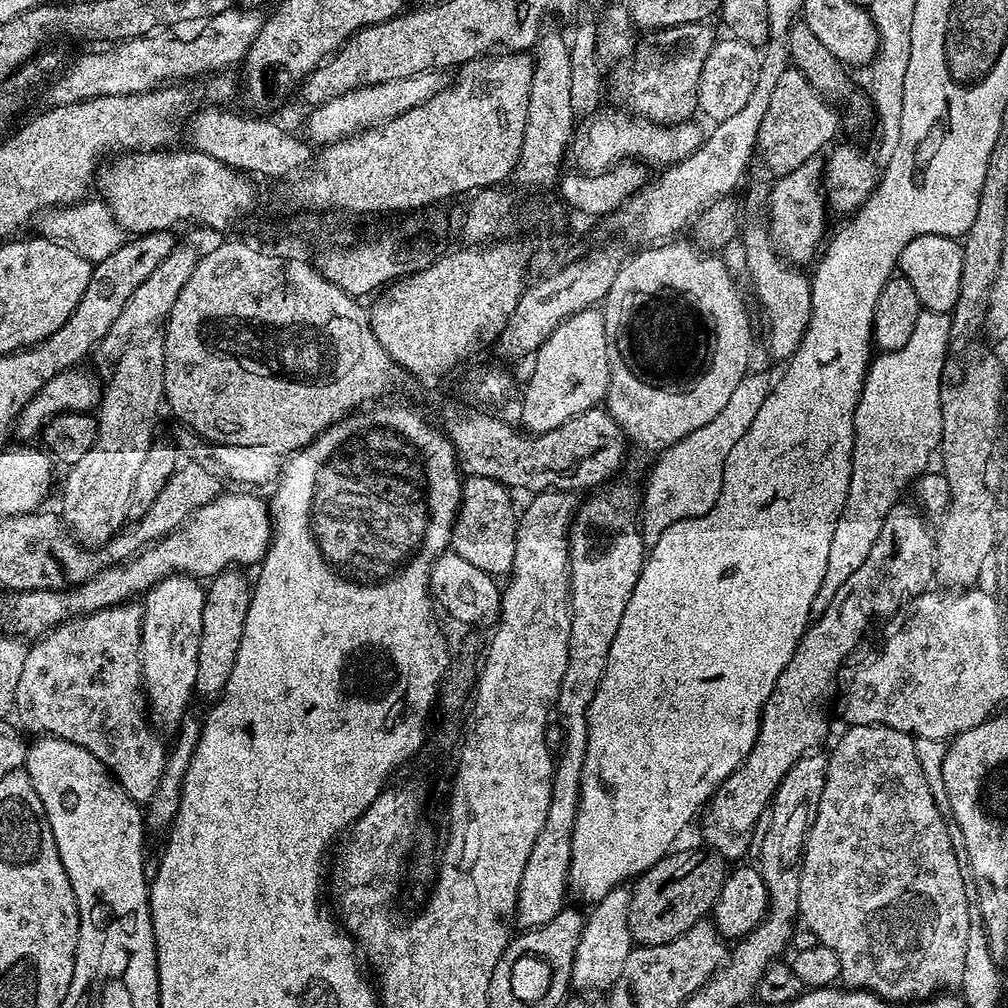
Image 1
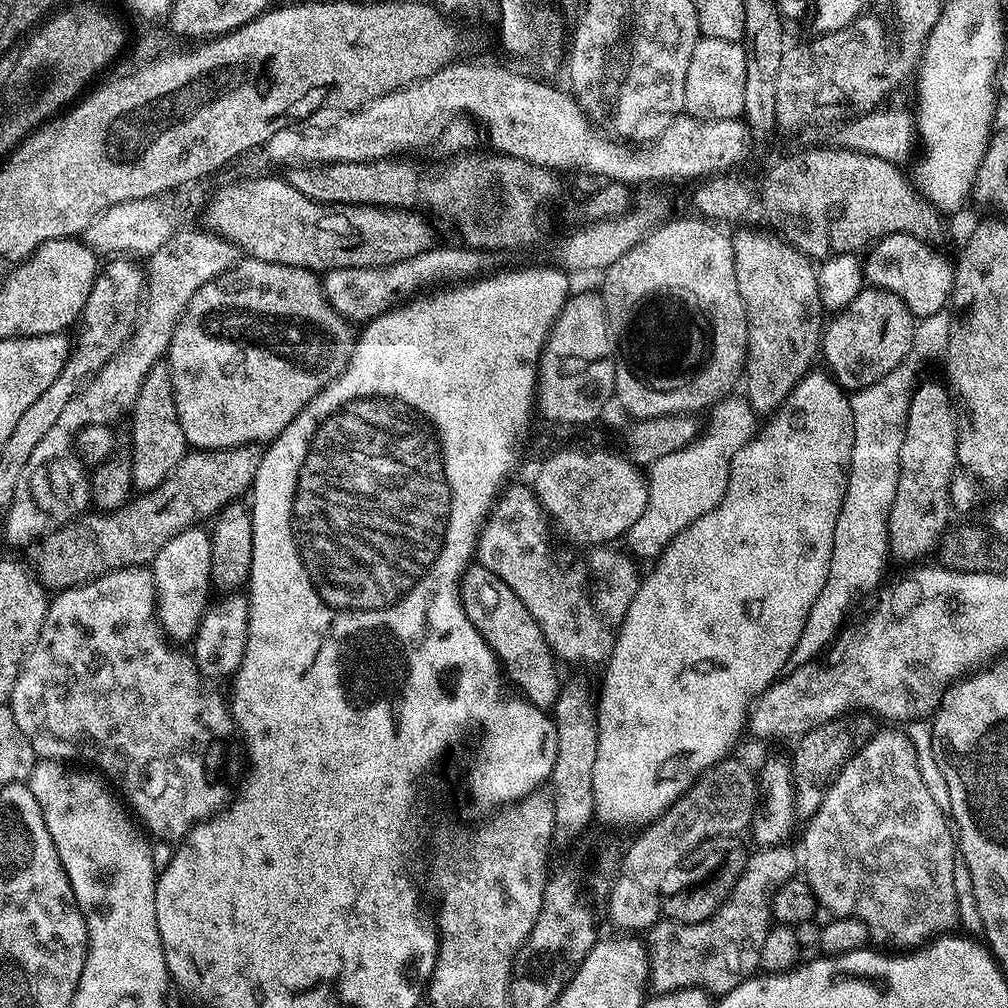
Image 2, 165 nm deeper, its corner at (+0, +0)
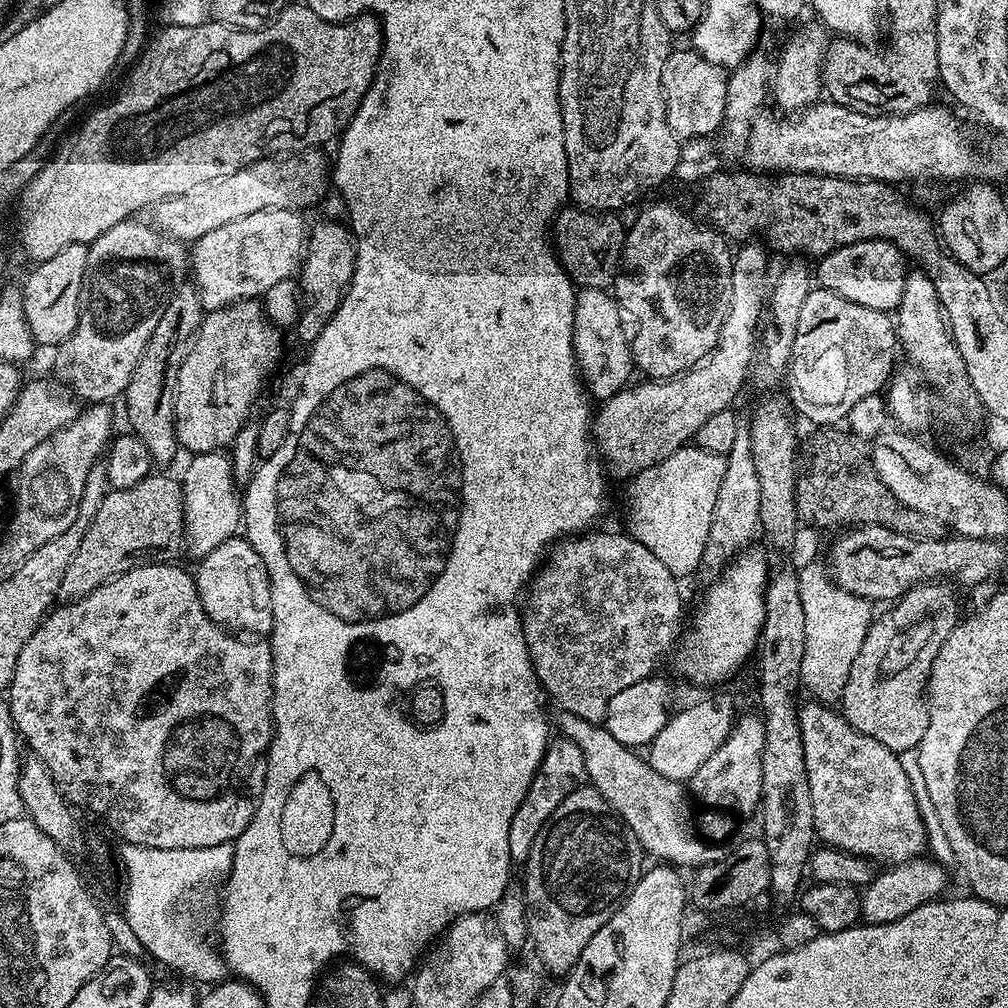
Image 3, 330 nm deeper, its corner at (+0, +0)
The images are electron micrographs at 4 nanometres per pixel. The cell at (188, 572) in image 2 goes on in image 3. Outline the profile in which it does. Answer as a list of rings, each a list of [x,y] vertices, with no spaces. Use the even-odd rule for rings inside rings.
[[[223,451],[202,452],[191,457],[182,475],[184,489],[184,542],[193,558],[210,554],[214,546],[237,535],[242,528],[242,496],[232,477],[231,459]]]

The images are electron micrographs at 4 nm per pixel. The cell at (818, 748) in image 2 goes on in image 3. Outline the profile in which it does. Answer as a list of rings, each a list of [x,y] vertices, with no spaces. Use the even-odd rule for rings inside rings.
[[[929,582],[926,584],[916,584],[905,595],[900,597],[891,605],[889,612],[884,612],[875,617],[872,625],[868,628],[866,638],[862,642],[862,650],[858,650],[858,658],[854,658],[854,666],[850,666],[850,674],[848,681],[844,687],[844,695],[842,697],[842,715],[846,722],[850,722],[850,726],[854,730],[858,730],[862,734],[866,734],[870,738],[874,738],[878,742],[882,742],[892,752],[897,754],[910,750],[911,748],[919,749],[922,738],[926,734],[926,726],[930,726],[930,714],[928,713],[928,702],[926,693],[928,691],[928,679],[930,678],[930,670],[934,666],[934,658],[938,658],[938,650],[942,650],[942,642],[946,642],[946,638],[950,634],[950,630],[954,630],[954,626],[958,622],[960,608],[956,605],[956,592],[951,588],[948,582]]]

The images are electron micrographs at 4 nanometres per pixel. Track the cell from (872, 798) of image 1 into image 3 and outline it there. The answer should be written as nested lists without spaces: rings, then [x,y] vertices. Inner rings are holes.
[[[816,700],[809,701],[799,707],[798,714],[807,782],[810,785],[810,802],[814,806],[816,840],[840,852],[865,856],[880,866],[904,864],[908,860],[923,857],[927,832],[919,816],[918,802],[915,801],[910,780],[902,770],[899,755],[882,742],[854,730],[835,707],[825,706]]]

